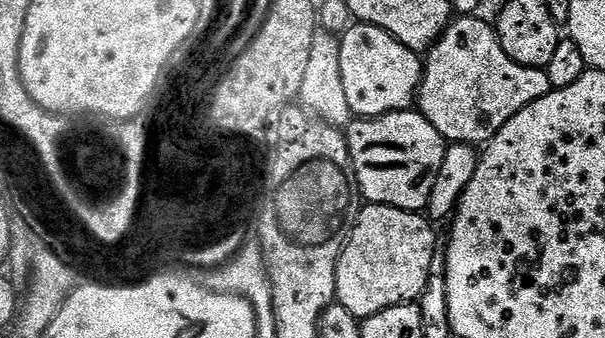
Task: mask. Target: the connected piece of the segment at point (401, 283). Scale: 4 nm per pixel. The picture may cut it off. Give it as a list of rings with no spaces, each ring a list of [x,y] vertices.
[[[366,204],[363,209],[363,212],[361,209],[357,213],[349,229],[336,266],[337,303],[343,304],[359,321],[367,320],[372,314],[380,314],[380,310],[388,310],[392,306],[415,303],[428,282],[436,251],[435,225],[425,215],[383,204]]]

